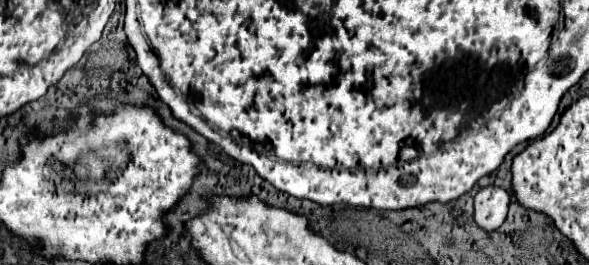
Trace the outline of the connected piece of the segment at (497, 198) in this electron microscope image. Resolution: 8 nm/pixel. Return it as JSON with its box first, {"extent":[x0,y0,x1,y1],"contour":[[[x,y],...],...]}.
{"extent":[474,186,510,232],"contour":[[[484,186],[480,188],[474,200],[474,220],[488,232],[498,230],[508,216],[508,206],[510,206],[508,190],[500,186]]]}

